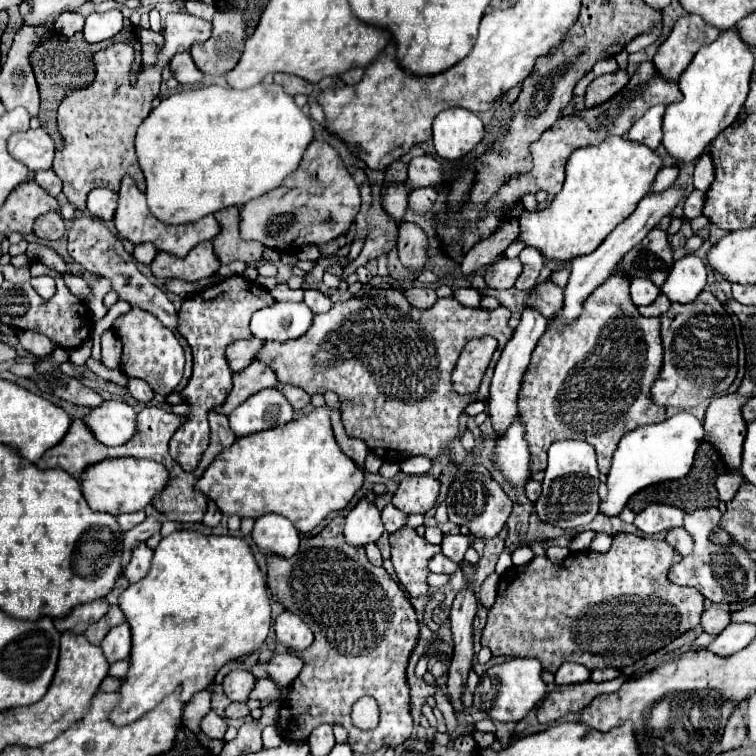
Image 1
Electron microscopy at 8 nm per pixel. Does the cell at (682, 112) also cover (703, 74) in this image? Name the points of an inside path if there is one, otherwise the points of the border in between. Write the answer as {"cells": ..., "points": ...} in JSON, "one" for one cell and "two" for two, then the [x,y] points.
{"cells":"one","points":[[692,93]]}

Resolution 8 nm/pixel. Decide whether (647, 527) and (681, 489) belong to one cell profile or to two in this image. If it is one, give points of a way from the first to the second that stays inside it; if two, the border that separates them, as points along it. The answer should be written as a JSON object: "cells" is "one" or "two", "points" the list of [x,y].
{"cells":"two","points":[[635,515],[638,515],[650,504],[675,506],[684,510],[685,513]]}

